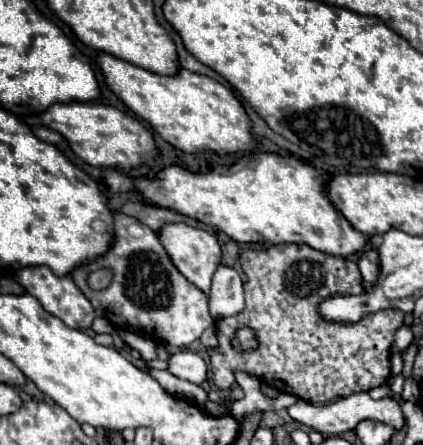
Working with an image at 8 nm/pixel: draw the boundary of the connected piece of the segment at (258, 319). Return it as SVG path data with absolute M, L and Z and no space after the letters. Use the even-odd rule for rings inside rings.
M270 245L262 249L246 249L240 253L240 265L248 277L244 283L246 309L230 319L220 319L216 323L220 349L210 353L214 383L218 389L228 391L234 383L234 371L246 371L258 377L262 383L274 387L280 393L296 395L308 403L330 403L338 397L348 397L354 393L370 391L386 383L390 375L390 345L394 333L404 323L404 313L398 309L382 309L364 315L358 323L332 323L322 319L318 303L332 295L362 295L364 283L358 265L344 257L326 255L308 245ZM242 327L254 331L258 347L252 351L234 349L234 333Z

